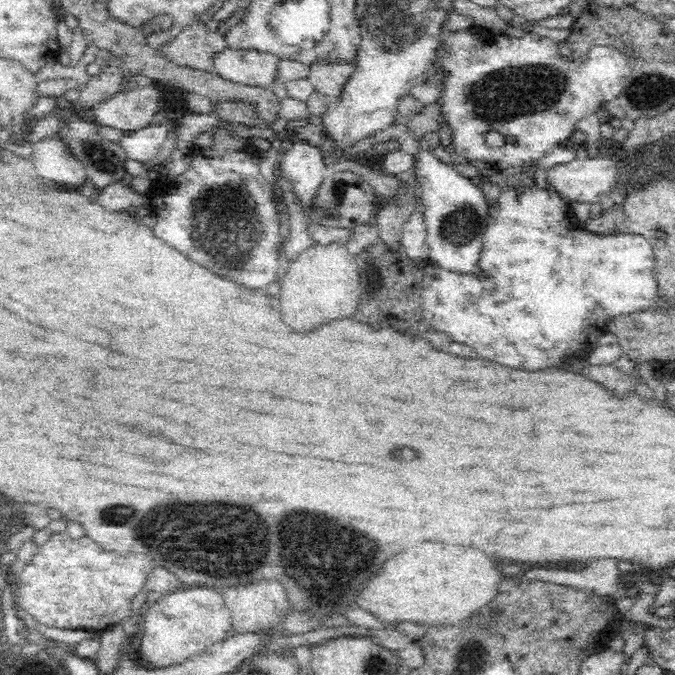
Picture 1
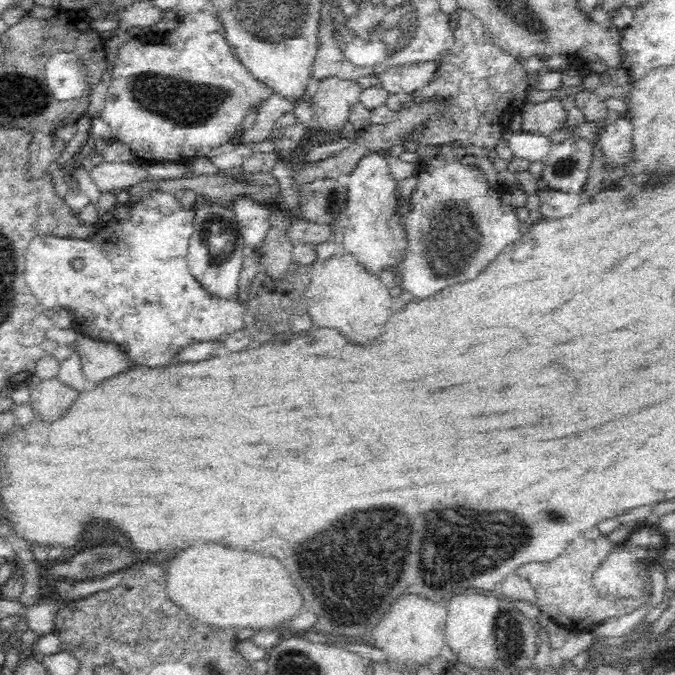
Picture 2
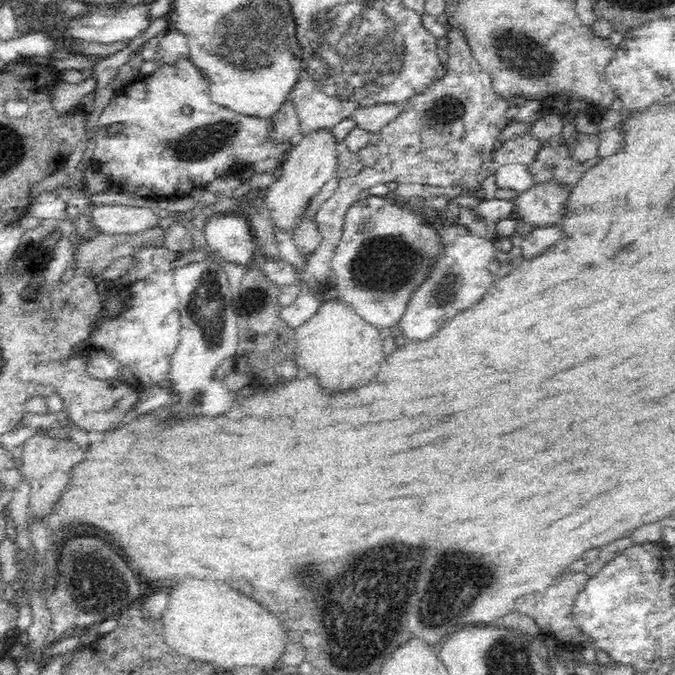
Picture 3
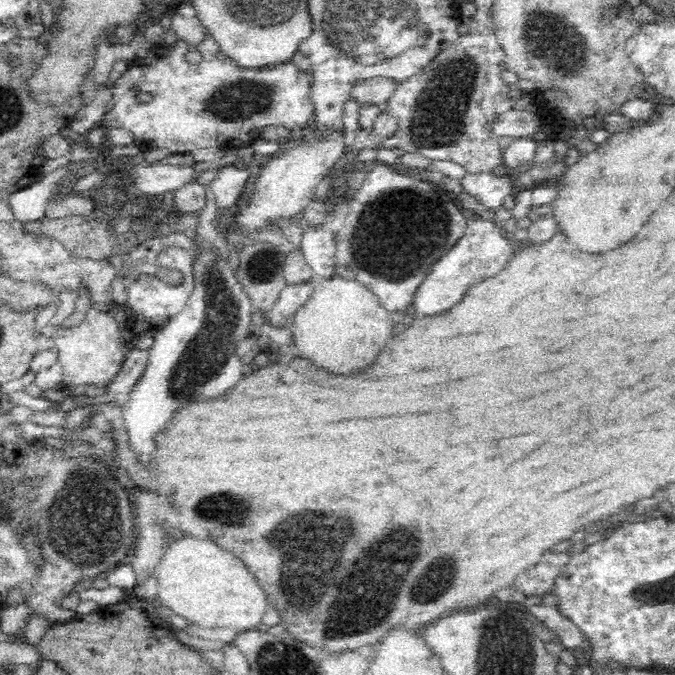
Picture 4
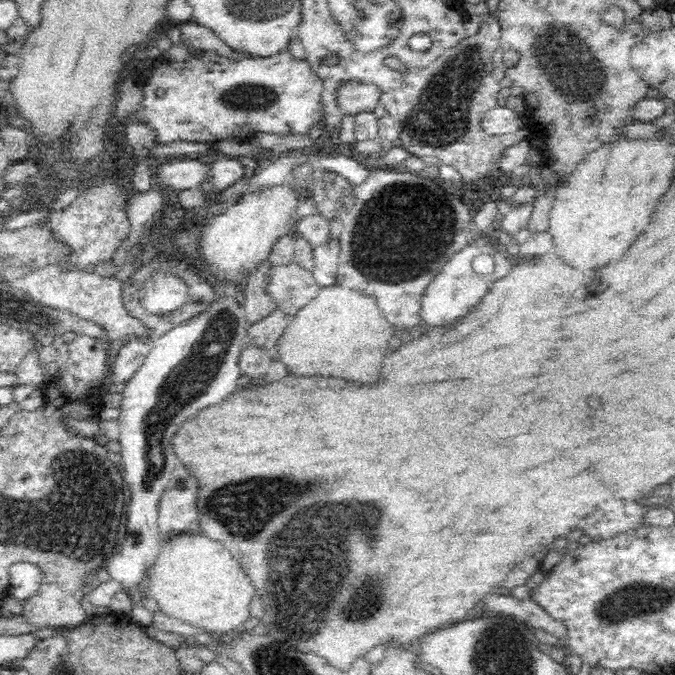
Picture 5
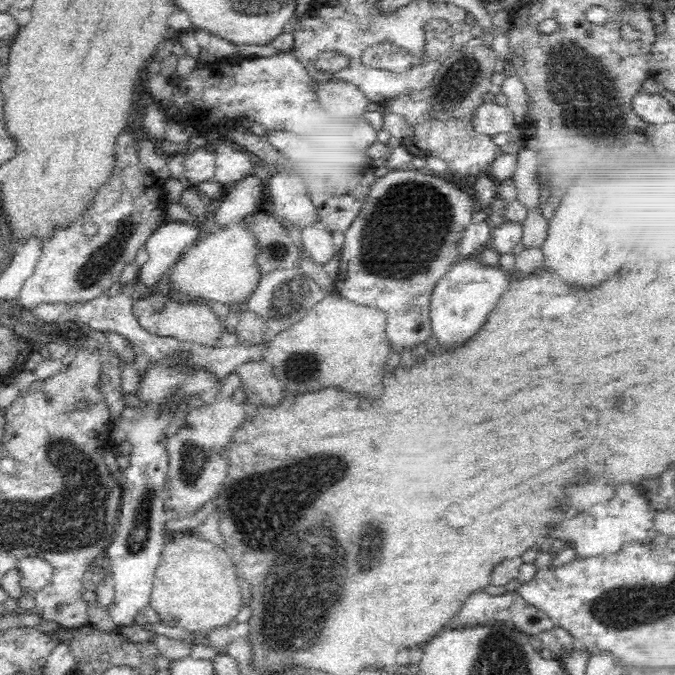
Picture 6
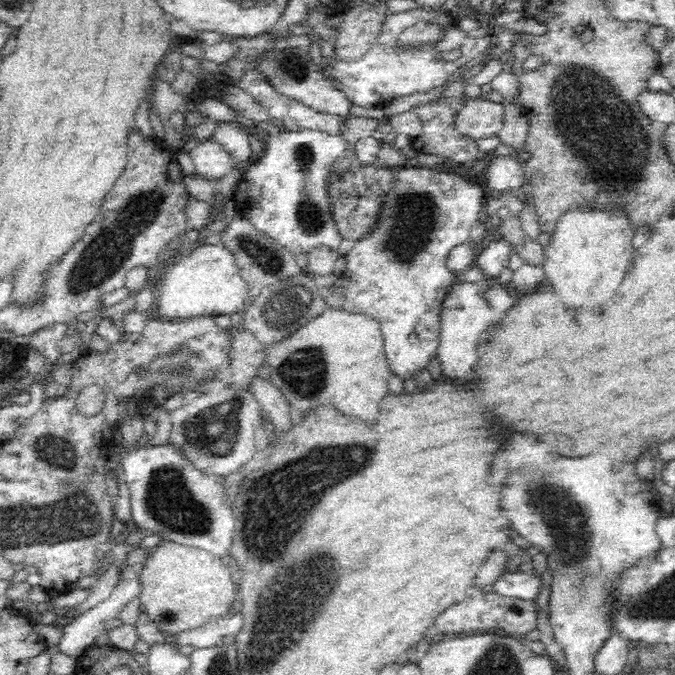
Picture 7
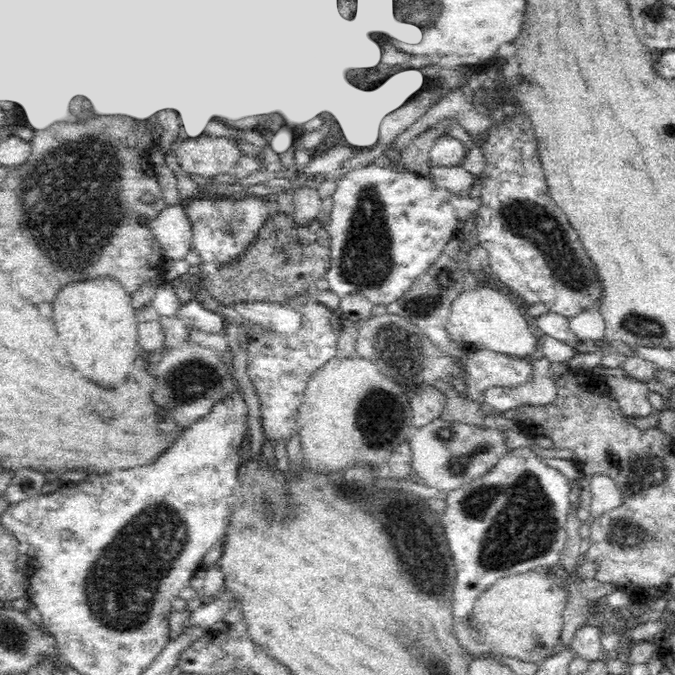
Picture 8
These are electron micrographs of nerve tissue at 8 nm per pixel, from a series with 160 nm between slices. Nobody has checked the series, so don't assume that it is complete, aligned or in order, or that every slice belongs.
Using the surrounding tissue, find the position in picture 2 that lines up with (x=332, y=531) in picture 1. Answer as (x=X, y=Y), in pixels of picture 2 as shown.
(x=342, y=531)

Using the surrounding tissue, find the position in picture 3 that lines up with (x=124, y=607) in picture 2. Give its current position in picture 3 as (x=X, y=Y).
(x=126, y=648)

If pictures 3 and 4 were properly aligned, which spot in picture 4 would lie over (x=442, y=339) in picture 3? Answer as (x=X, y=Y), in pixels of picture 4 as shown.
(x=450, y=309)

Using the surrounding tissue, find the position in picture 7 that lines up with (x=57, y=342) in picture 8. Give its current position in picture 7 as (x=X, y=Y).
(x=626, y=293)

